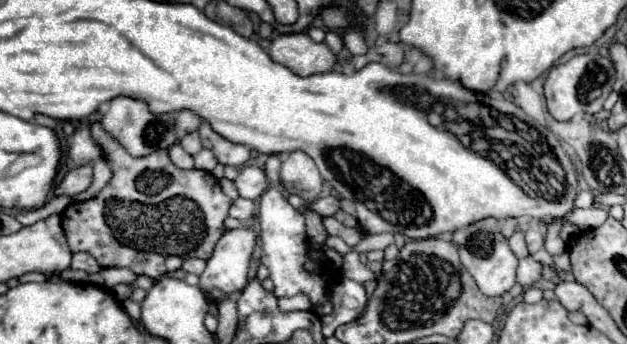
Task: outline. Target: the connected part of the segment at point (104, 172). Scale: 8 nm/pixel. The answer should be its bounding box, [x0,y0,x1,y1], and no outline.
[74,158,112,202]

